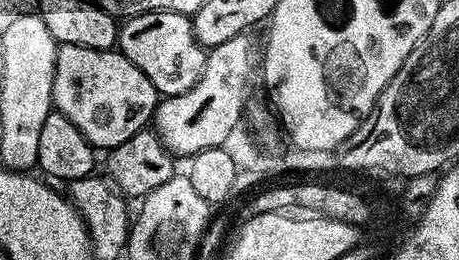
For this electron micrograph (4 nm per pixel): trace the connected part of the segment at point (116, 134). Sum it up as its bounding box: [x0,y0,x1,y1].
[53,45,160,150]

